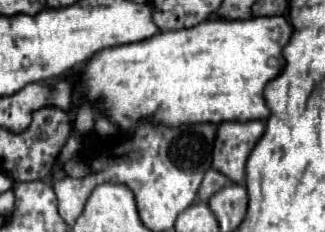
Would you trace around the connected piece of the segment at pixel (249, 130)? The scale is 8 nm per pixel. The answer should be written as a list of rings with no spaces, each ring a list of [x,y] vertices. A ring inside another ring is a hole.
[[[262,120],[250,122],[222,122],[216,132],[212,166],[224,172],[230,180],[238,184],[244,182],[244,168],[248,154],[262,138],[266,124]]]

